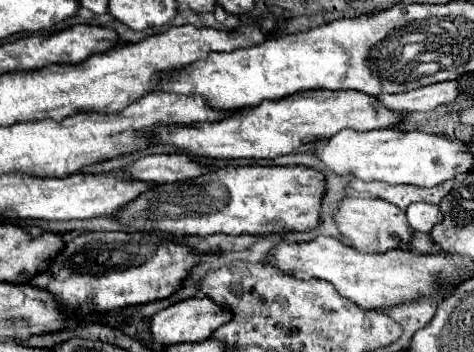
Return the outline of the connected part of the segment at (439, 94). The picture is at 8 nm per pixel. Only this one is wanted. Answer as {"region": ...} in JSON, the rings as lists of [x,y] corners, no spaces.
{"region":[[[446,80],[412,92],[404,92],[404,94],[382,94],[378,96],[378,100],[390,110],[422,112],[422,110],[434,110],[436,106],[442,106],[446,102],[452,102],[456,100],[456,96],[458,96],[458,82]]]}

